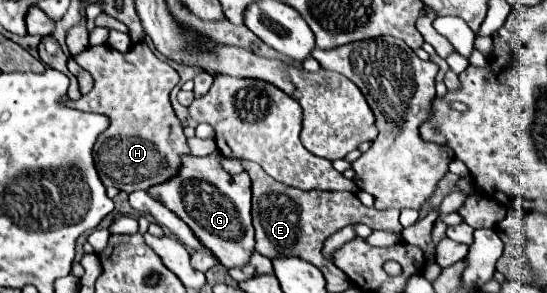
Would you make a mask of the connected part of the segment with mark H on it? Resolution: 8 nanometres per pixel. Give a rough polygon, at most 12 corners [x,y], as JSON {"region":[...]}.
{"region":[[144,41],[74,59],[94,87],[68,105],[110,117],[102,183],[174,177],[190,149],[168,99],[180,81]]}

